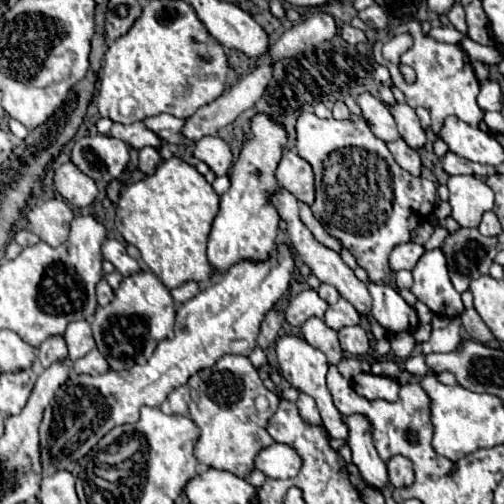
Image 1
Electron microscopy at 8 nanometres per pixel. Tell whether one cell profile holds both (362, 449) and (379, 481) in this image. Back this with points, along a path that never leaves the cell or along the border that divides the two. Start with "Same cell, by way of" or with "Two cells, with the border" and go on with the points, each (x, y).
Same cell, by way of (370, 466)

